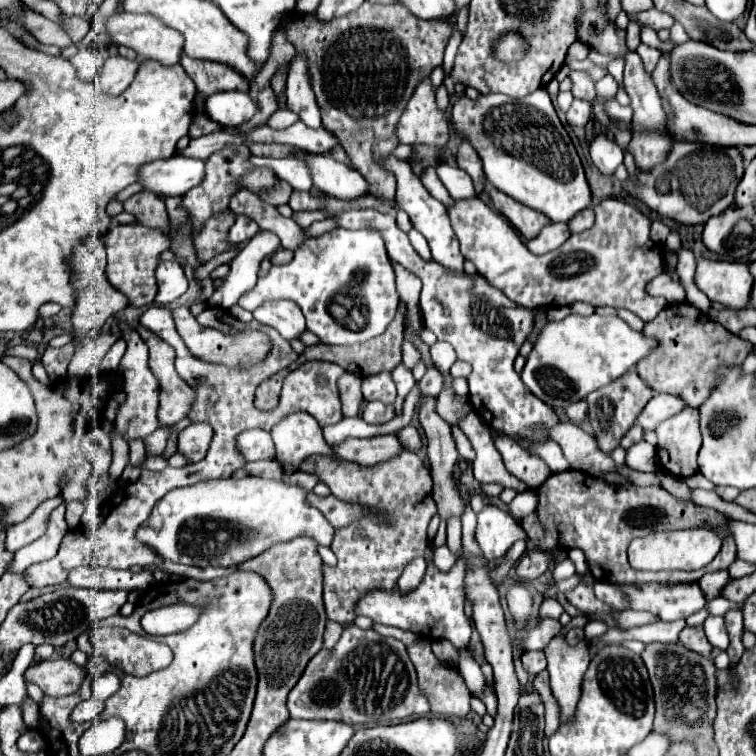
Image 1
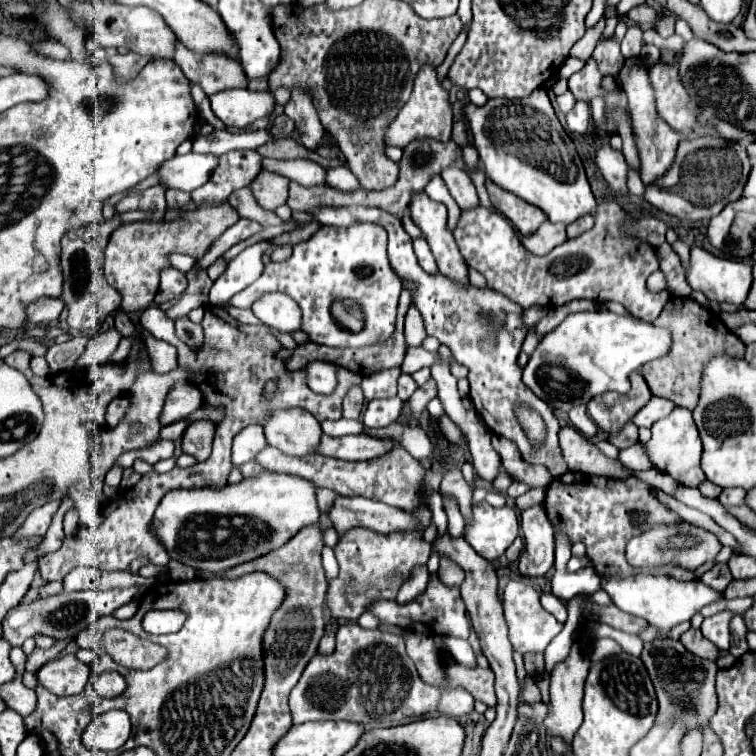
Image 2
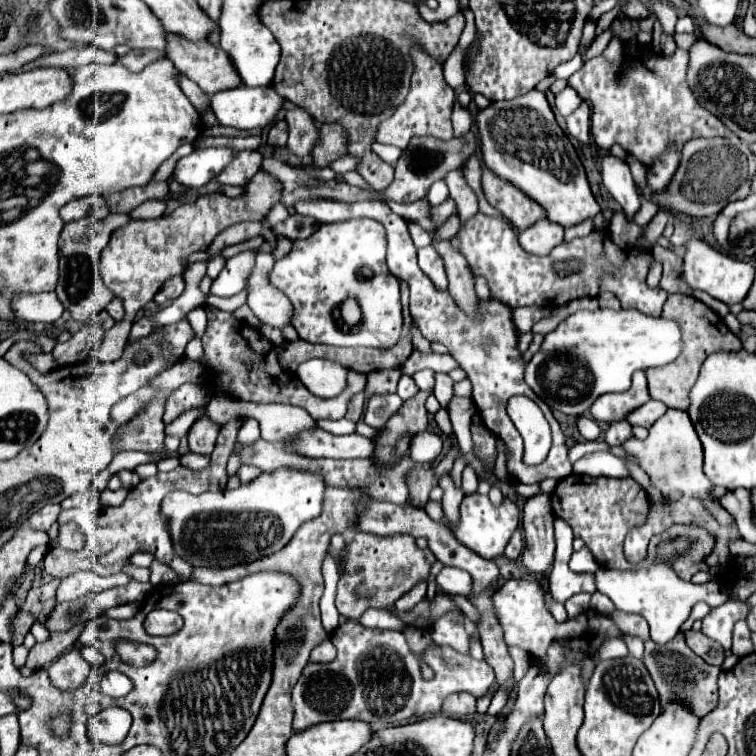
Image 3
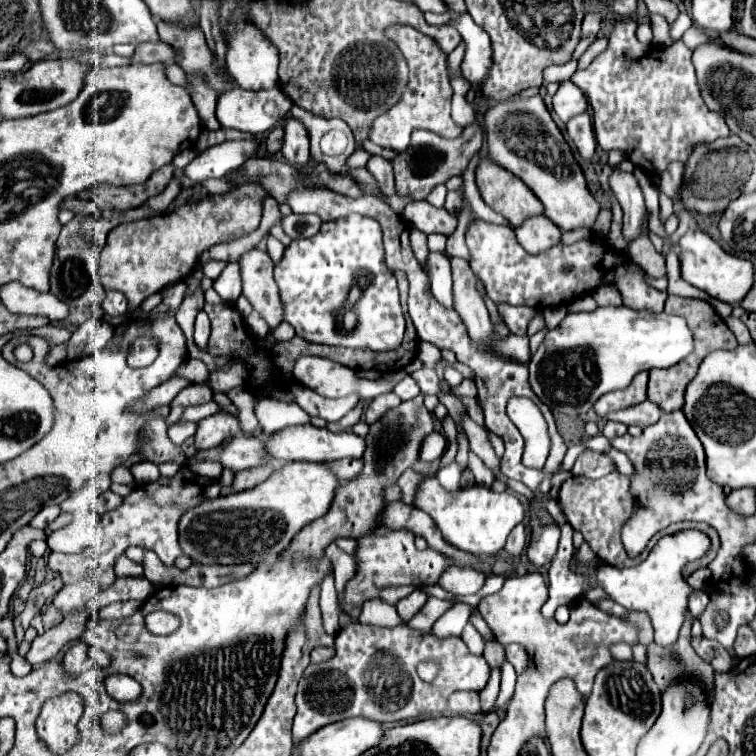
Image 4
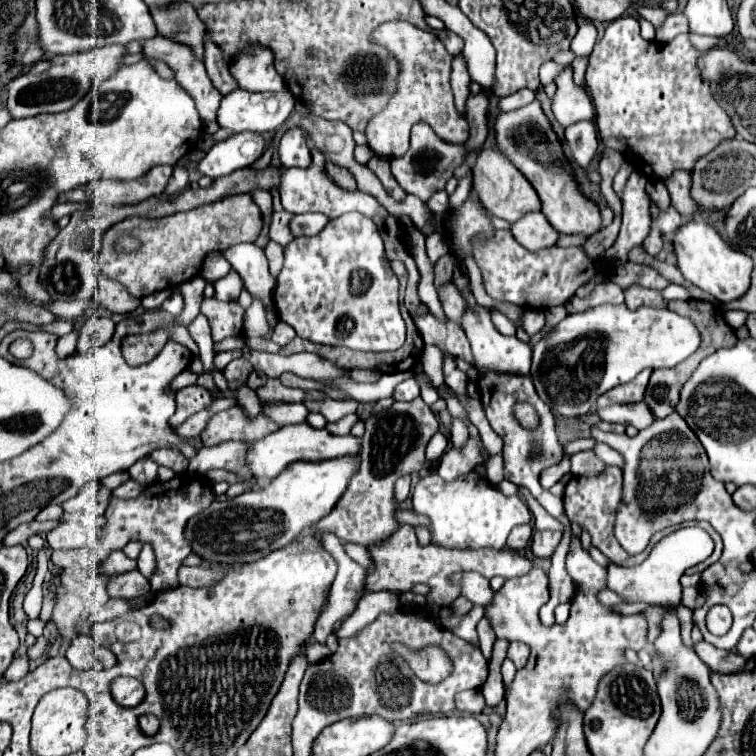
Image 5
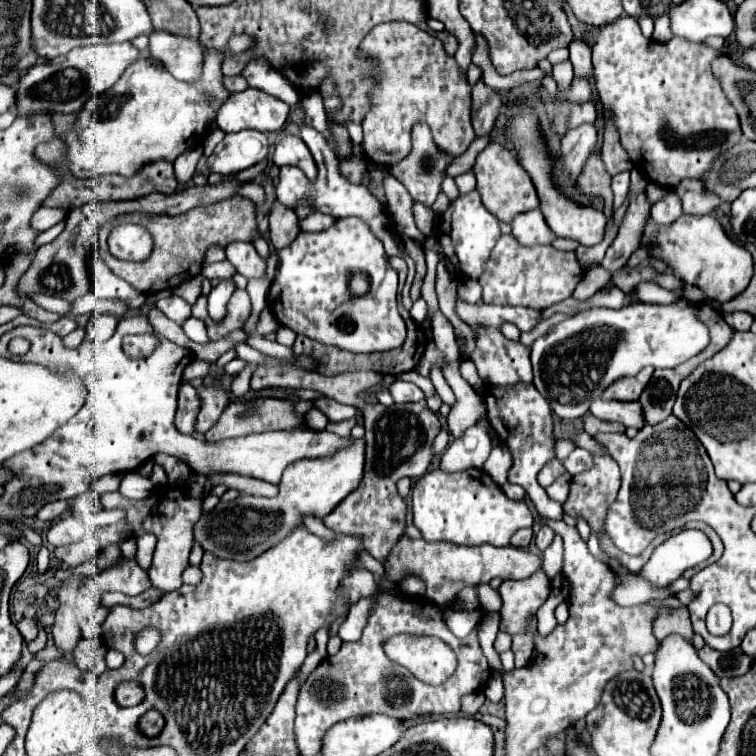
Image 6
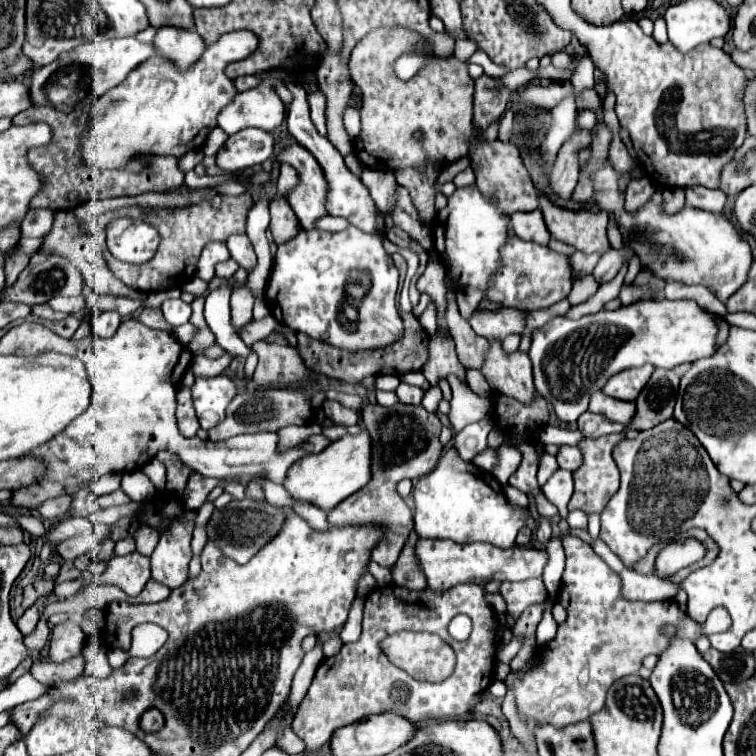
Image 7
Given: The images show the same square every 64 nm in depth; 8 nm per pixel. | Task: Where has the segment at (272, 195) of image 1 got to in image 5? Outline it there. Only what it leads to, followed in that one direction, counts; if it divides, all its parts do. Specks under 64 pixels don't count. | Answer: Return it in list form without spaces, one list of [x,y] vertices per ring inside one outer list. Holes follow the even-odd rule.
[[[234,194],[212,204],[204,204],[192,208],[188,212],[176,212],[164,218],[126,218],[114,224],[104,234],[102,252],[98,256],[100,272],[110,280],[120,280],[136,298],[144,298],[158,290],[166,290],[176,286],[178,282],[188,282],[198,276],[202,262],[212,250],[226,250],[232,244],[254,242],[262,230],[262,214],[252,194]],[[128,226],[136,226],[136,238],[142,242],[138,250],[120,252],[114,248],[116,240],[128,230]]]

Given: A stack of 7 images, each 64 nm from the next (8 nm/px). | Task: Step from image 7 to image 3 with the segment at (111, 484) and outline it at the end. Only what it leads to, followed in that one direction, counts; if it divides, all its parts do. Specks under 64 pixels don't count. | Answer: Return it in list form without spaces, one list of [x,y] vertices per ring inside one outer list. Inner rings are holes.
[[[122,470],[118,476],[122,480],[122,488],[126,488],[126,490],[132,490],[140,482],[140,476],[136,472],[130,472],[130,470]]]

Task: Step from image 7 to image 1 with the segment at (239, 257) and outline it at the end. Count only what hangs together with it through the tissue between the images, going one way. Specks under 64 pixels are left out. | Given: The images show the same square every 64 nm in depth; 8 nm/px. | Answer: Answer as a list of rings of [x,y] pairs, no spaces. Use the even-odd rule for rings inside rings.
[[[290,300],[266,302],[258,310],[254,310],[254,318],[266,326],[272,326],[280,332],[282,338],[294,340],[300,338],[306,330],[306,320],[300,308]]]

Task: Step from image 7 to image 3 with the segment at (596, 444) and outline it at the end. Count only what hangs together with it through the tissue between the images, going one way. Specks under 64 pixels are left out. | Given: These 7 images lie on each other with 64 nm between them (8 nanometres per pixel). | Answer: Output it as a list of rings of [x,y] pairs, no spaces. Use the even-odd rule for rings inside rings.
[[[570,474],[564,480],[560,480],[552,492],[552,512],[554,516],[562,518],[574,532],[574,538],[582,538],[600,568],[608,570],[630,570],[632,564],[624,558],[622,544],[626,534],[634,528],[646,522],[648,514],[652,510],[652,502],[644,488],[634,478],[592,478],[586,474]]]

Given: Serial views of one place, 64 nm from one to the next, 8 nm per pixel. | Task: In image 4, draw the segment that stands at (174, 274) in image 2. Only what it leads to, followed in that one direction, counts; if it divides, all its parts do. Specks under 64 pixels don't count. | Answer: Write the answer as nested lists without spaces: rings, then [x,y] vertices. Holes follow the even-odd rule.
[[[178,280],[176,284],[170,284],[166,290],[164,290],[164,306],[168,308],[178,308],[184,300],[184,292],[186,292],[186,284],[182,280]]]

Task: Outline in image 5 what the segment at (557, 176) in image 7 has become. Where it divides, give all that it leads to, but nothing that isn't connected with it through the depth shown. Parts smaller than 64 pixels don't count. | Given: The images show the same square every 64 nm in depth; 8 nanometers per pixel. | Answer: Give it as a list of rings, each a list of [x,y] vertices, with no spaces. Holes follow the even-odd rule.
[[[580,120],[580,122],[570,124],[566,128],[566,144],[568,144],[572,160],[578,166],[588,168],[598,150],[596,124],[592,120]]]

